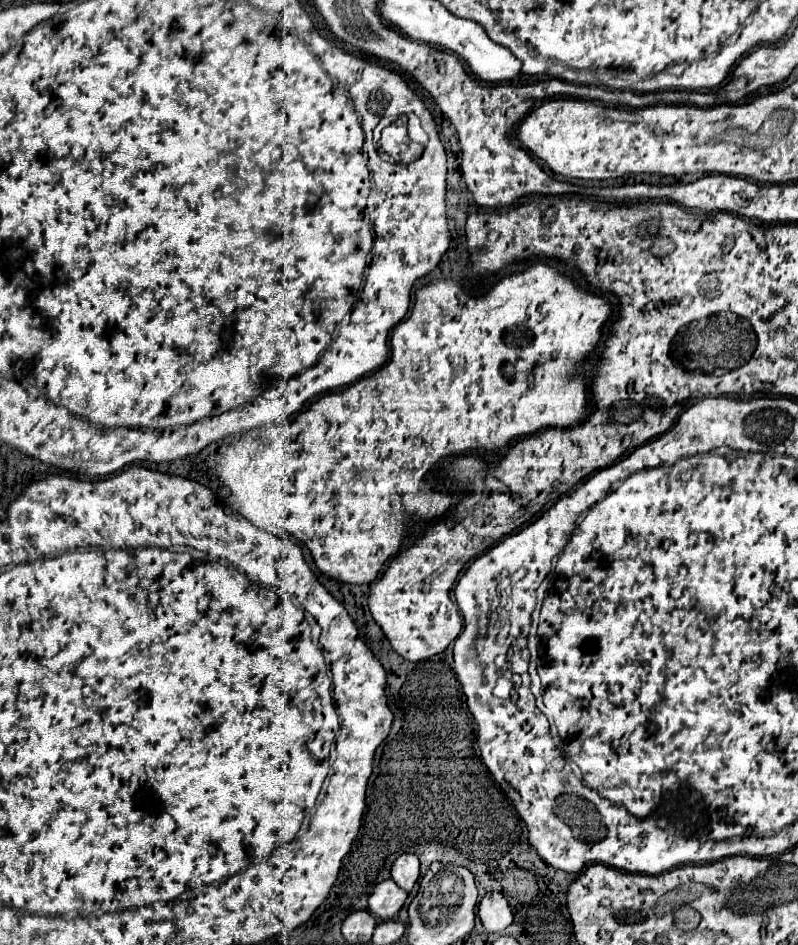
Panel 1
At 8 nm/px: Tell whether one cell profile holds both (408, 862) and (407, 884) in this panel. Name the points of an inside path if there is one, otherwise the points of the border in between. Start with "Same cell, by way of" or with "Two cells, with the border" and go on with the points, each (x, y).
Same cell, by way of (411, 873)

